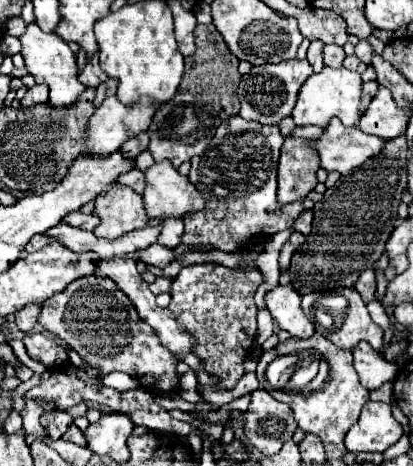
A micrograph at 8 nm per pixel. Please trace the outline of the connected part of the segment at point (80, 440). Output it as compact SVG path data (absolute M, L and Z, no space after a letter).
M72 423L70 429L62 435L62 439L64 439L64 441L70 441L70 443L74 443L74 445L80 445L80 447L86 445L86 441L84 441L84 433L82 433L74 423Z

